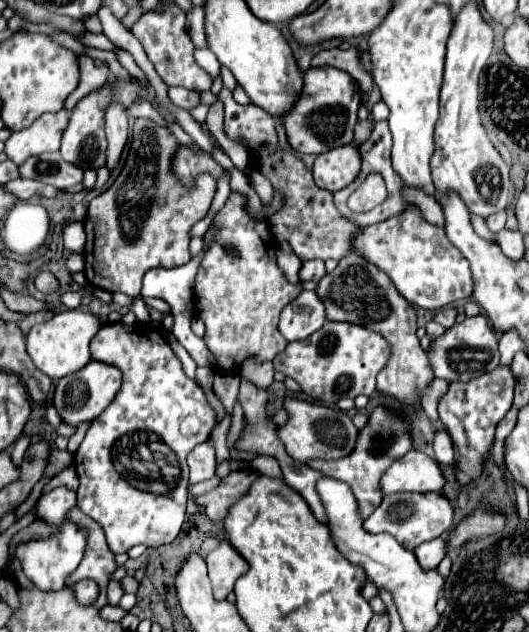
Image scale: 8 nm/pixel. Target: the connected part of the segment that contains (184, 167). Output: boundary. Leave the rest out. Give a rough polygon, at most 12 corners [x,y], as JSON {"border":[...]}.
{"border":[[179,147],[173,169],[187,187],[201,171],[219,177],[223,167],[207,153]]}

